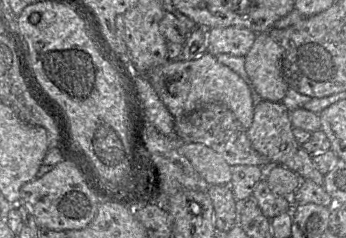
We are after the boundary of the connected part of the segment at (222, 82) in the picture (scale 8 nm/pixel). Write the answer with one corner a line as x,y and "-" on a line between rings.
167,42
168,61
144,74
174,117
174,120
180,119
208,104
218,103
231,110
241,125
248,129
253,122
255,105
246,82
230,68
219,63
217,58
209,52
205,52
194,60
178,60
182,49
183,45
181,44

